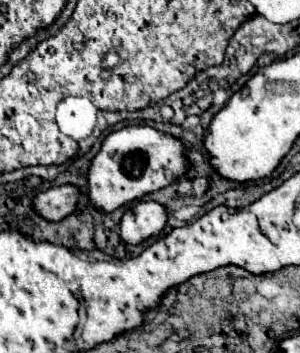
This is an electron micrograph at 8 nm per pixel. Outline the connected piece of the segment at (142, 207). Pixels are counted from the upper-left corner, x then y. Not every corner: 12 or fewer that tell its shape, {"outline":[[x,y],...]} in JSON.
{"outline":[[138,202],[120,220],[120,238],[142,244],[166,226],[166,208]]}

